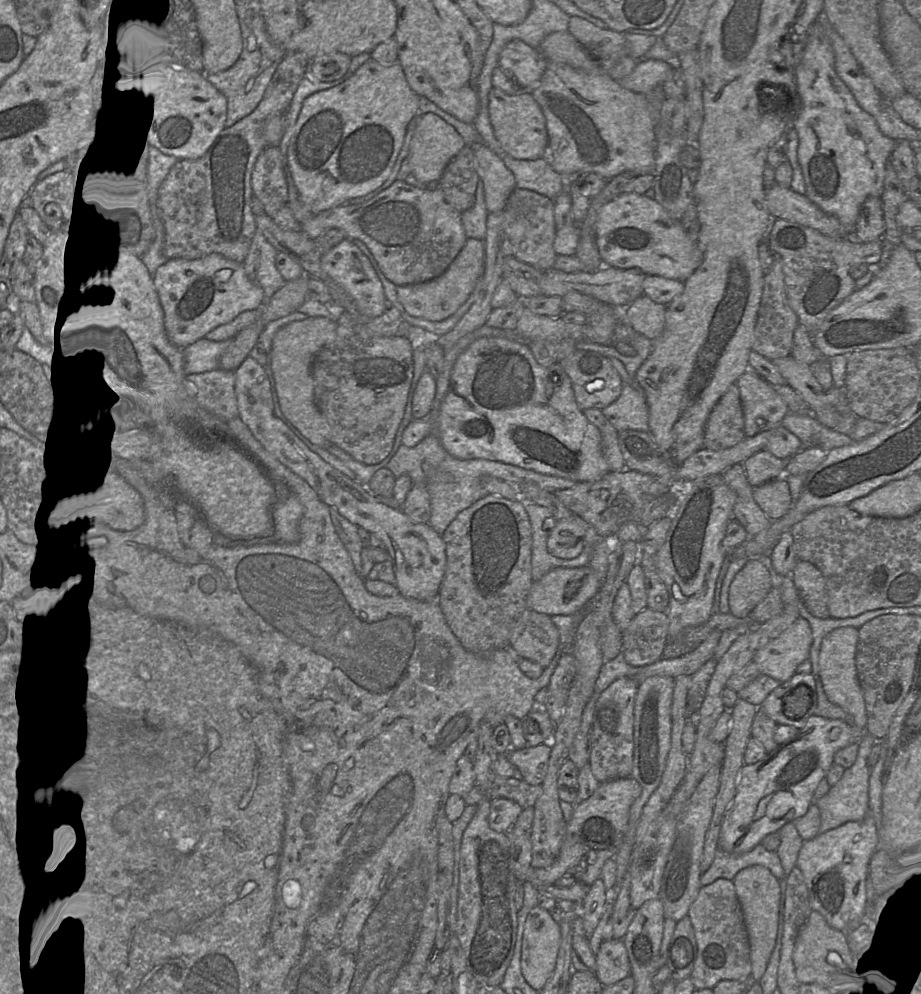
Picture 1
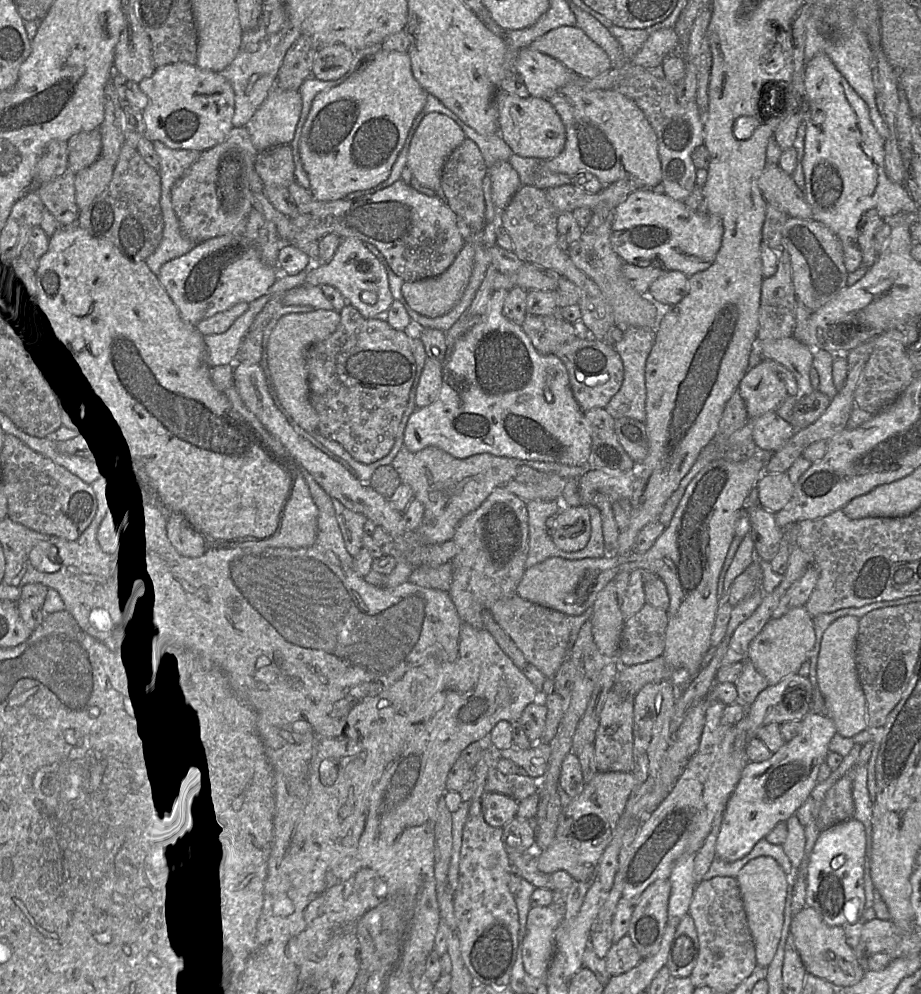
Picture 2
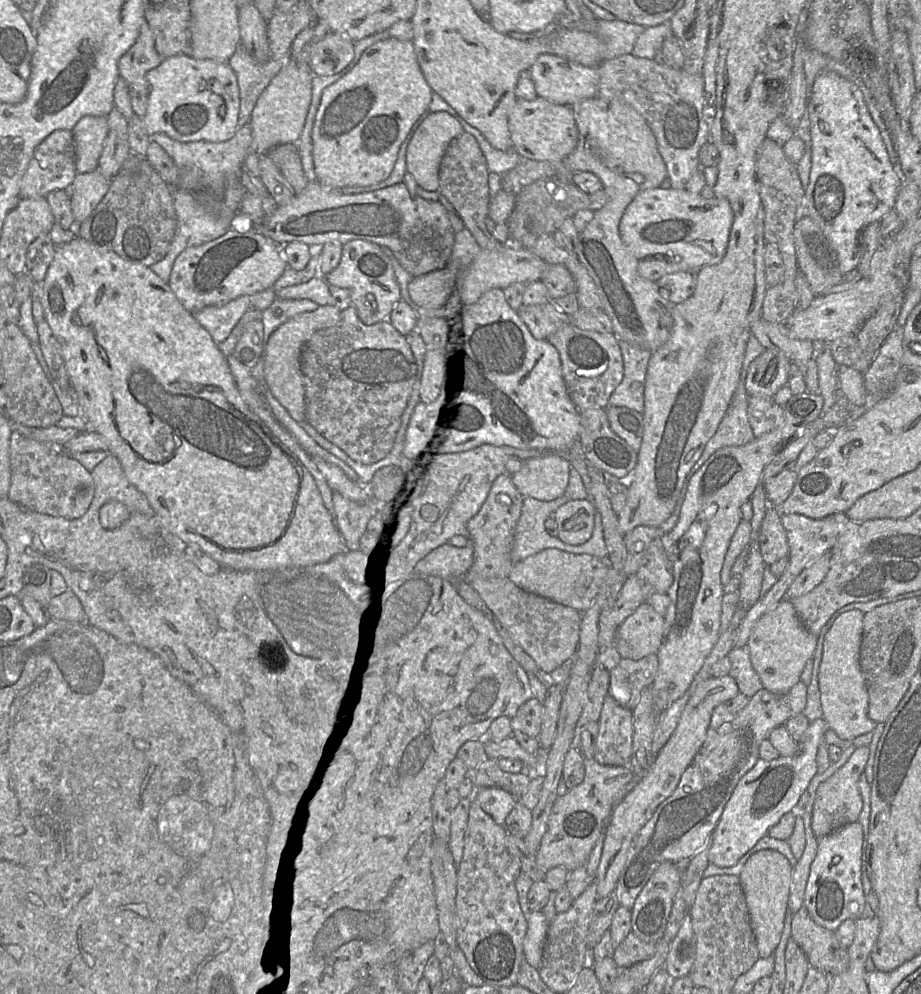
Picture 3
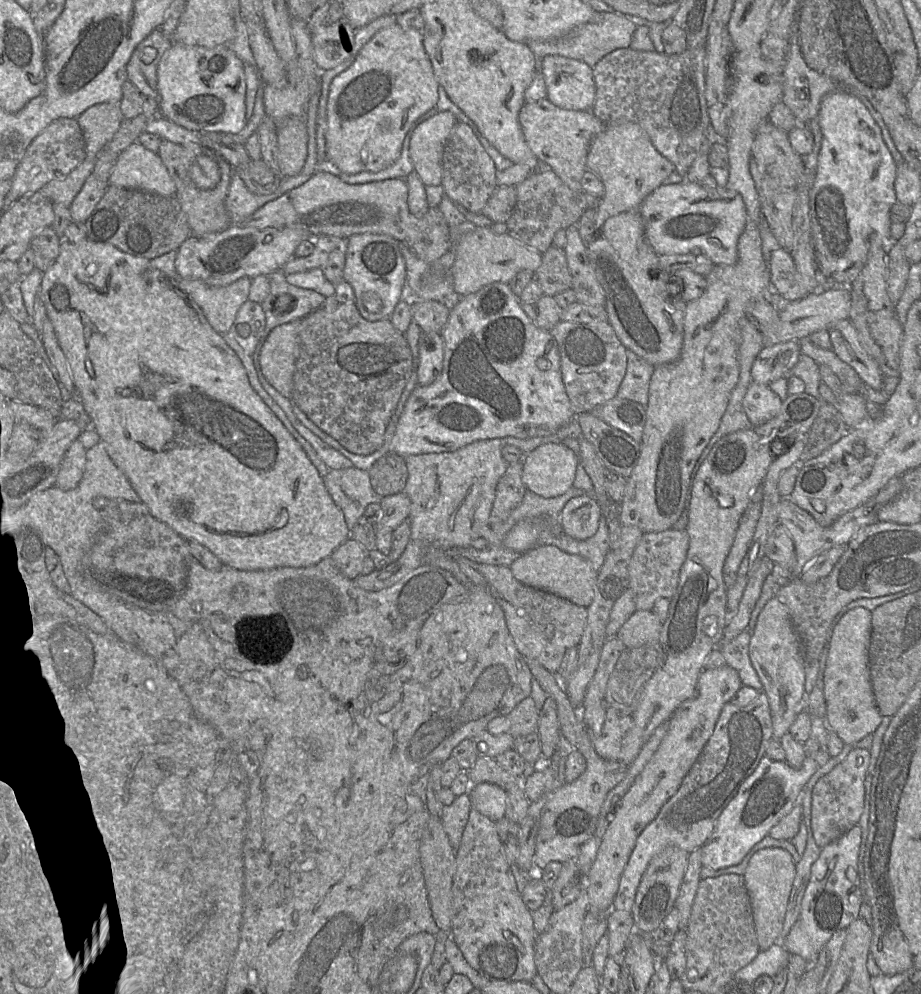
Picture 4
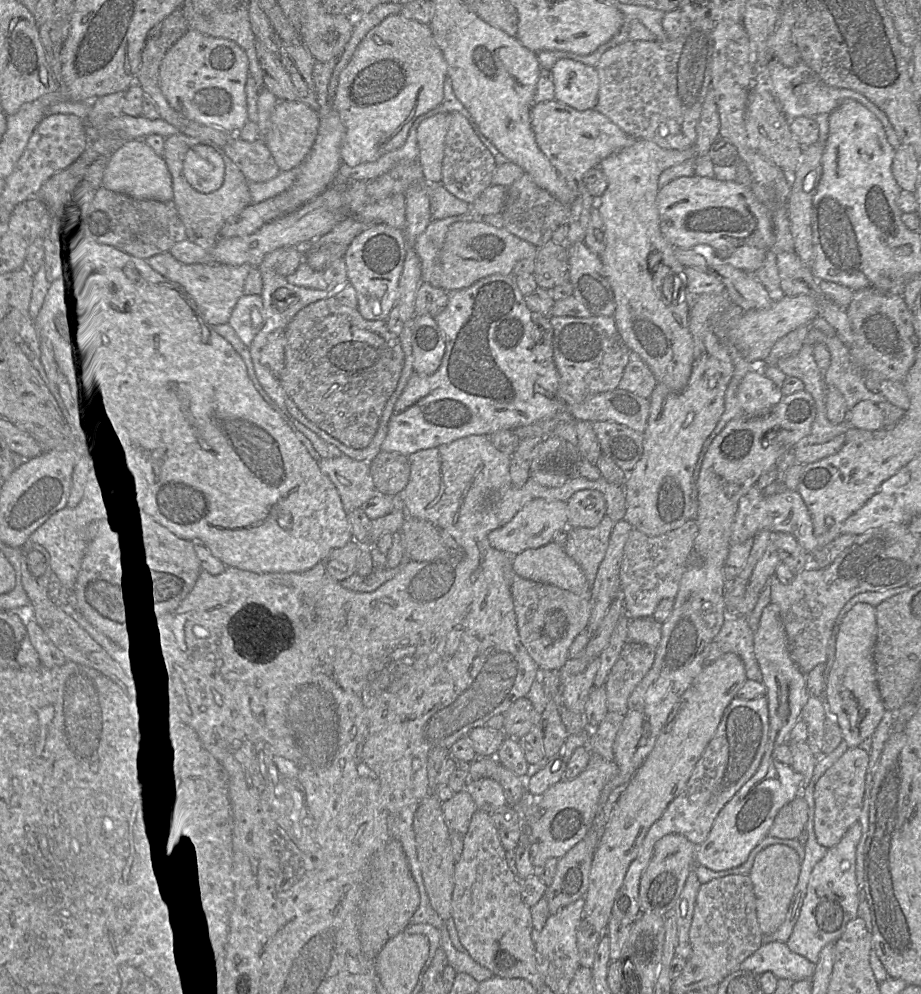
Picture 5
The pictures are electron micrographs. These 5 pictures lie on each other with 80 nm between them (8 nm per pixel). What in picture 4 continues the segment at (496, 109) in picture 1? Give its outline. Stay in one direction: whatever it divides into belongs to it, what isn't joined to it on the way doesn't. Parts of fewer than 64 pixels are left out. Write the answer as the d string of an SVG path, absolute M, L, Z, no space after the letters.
M547 98L525 102L519 112L519 124L525 140L535 156L576 192L585 192L581 178L587 170L587 154L593 138L605 123L591 110L568 110L554 105Z

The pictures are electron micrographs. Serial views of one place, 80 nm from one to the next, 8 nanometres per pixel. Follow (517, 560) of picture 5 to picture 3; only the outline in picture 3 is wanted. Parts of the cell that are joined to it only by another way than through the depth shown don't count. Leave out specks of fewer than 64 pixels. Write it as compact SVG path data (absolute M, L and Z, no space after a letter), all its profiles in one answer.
M548 548L515 562L509 578L527 592L571 607L583 614L593 603L608 569L609 565L605 559Z

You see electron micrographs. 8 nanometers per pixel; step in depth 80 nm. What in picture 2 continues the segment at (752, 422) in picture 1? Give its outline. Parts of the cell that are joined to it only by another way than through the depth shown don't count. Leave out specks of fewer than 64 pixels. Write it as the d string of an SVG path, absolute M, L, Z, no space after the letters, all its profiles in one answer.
M763 359L748 369L739 383L749 420L776 411L787 396L785 384L774 370L774 363Z

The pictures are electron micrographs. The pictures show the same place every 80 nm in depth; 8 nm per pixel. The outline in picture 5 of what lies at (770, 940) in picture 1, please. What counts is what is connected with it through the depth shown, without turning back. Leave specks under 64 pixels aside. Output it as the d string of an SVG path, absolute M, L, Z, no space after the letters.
M774 844L760 851L748 874L756 897L757 920L763 936L774 933L783 923L798 882L801 860L794 849Z

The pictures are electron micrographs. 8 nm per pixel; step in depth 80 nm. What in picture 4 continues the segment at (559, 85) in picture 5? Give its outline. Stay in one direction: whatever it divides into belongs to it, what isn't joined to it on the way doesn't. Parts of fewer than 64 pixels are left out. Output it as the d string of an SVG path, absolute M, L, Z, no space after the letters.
M559 55L538 60L544 77L547 99L568 110L591 110L596 97L593 67L585 62Z

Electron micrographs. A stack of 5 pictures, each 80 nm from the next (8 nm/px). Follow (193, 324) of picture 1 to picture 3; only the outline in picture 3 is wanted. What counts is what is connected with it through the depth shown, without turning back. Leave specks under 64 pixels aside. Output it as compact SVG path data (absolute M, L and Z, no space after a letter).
M230 229L216 239L183 250L173 263L168 285L185 309L195 313L207 306L223 305L239 296L251 296L272 288L286 267L281 244L256 229L243 232Z

